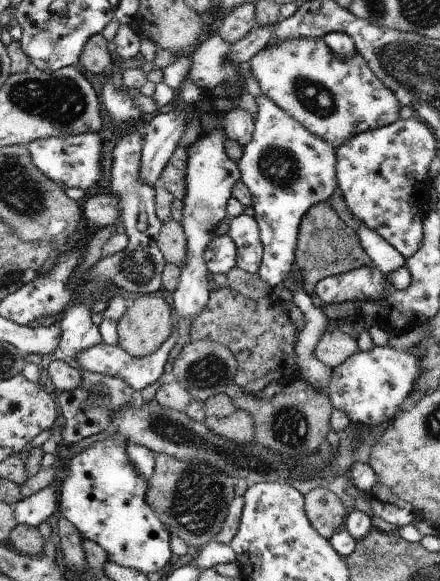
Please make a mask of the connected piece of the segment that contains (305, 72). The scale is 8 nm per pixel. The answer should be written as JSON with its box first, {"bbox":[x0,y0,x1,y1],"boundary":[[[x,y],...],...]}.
{"bbox":[250,38,403,149],"boundary":[[[295,38],[286,39],[277,45],[264,47],[258,54],[255,54],[250,60],[251,72],[258,84],[260,85],[262,95],[272,99],[282,110],[287,111],[293,119],[296,119],[303,127],[307,127],[312,134],[318,138],[324,139],[327,143],[331,143],[336,149],[350,141],[357,134],[365,133],[374,129],[382,129],[385,126],[391,125],[399,119],[400,109],[403,107],[397,96],[390,90],[373,72],[370,70],[368,63],[364,57],[356,50],[350,58],[345,59],[333,53],[333,50],[325,43],[324,38]]]}

